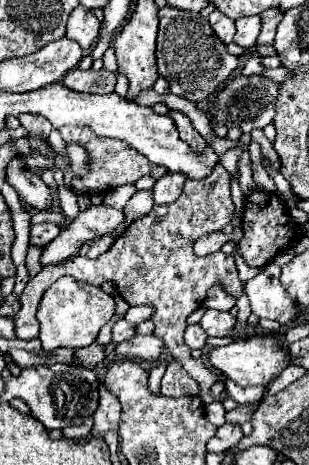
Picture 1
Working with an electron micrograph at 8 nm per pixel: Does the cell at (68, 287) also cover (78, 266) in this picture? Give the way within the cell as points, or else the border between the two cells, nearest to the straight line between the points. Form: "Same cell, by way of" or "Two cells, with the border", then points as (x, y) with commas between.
Two cells, with the border (38, 337), (40, 325), (36, 314), (41, 297), (58, 278), (70, 275), (80, 282), (100, 287)

